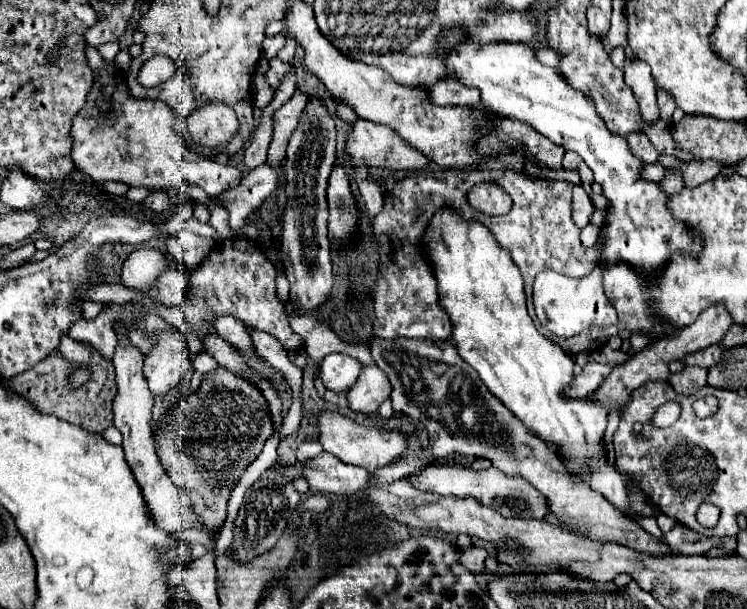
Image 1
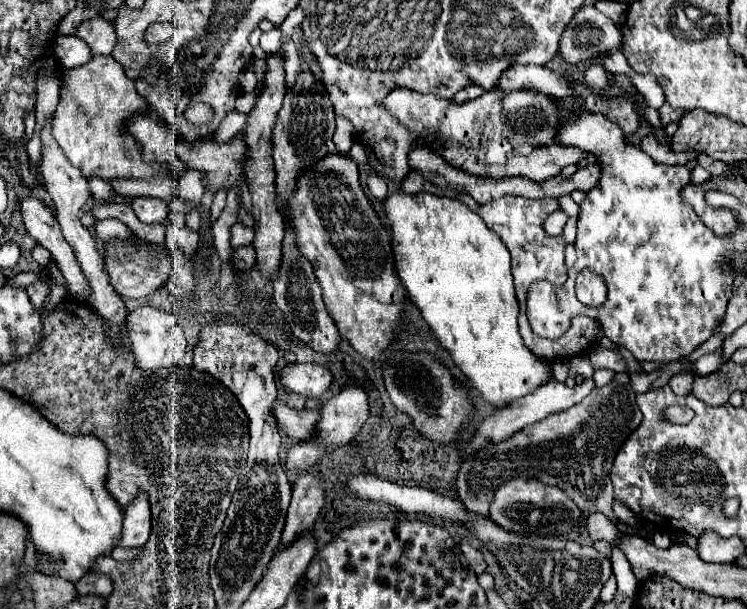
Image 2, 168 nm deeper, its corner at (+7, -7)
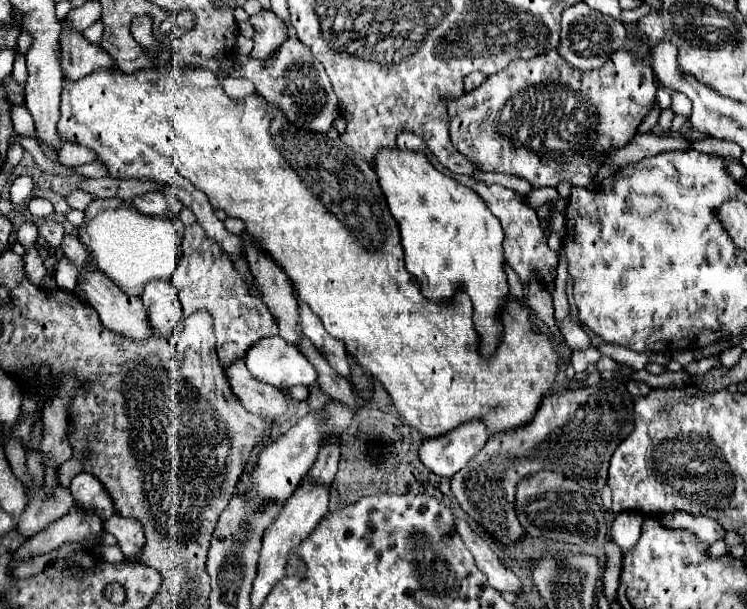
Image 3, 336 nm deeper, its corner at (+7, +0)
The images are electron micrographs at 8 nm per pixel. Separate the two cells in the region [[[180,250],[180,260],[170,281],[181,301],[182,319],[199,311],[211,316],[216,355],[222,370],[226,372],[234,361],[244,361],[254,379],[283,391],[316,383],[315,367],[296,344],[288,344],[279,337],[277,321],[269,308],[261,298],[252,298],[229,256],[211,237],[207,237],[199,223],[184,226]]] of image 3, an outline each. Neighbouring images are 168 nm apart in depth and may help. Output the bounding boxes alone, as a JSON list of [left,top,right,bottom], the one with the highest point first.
[[170,223,279,372],[244,337,317,391]]

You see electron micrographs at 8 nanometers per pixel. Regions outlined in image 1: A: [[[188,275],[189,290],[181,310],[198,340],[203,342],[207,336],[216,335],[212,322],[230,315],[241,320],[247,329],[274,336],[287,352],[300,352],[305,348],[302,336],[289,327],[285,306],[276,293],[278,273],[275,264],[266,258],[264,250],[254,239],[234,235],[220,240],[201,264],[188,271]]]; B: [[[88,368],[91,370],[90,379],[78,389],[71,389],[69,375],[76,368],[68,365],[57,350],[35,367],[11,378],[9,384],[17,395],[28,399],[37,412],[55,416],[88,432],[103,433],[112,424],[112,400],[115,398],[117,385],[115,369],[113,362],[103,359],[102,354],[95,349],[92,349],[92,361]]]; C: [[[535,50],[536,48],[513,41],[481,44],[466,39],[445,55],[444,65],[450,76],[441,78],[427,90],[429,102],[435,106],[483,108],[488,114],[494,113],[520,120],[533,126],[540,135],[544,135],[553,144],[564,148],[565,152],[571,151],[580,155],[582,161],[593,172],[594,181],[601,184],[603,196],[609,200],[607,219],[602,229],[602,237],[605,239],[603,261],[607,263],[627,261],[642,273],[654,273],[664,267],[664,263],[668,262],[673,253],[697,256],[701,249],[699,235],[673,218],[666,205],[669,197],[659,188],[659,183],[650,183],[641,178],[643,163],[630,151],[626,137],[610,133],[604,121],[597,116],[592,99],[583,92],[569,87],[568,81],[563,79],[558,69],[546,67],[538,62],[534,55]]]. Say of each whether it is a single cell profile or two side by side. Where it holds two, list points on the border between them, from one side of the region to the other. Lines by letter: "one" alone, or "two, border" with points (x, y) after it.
A: one
B: one
C: two, border (450, 75), (464, 86), (474, 87), (479, 92), (482, 107)

